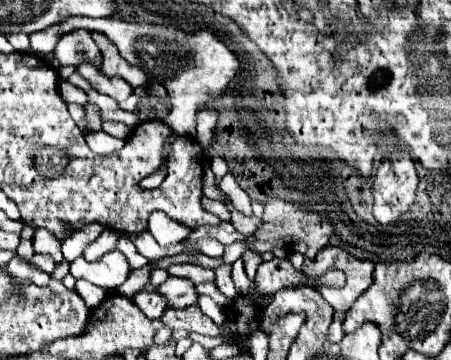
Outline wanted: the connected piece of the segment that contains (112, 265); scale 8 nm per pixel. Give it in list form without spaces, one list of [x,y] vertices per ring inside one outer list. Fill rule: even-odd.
[[[112,250],[96,262],[88,262],[82,256],[76,258],[74,262],[70,262],[70,272],[74,278],[84,278],[104,290],[116,290],[126,282],[130,264],[122,252]]]

